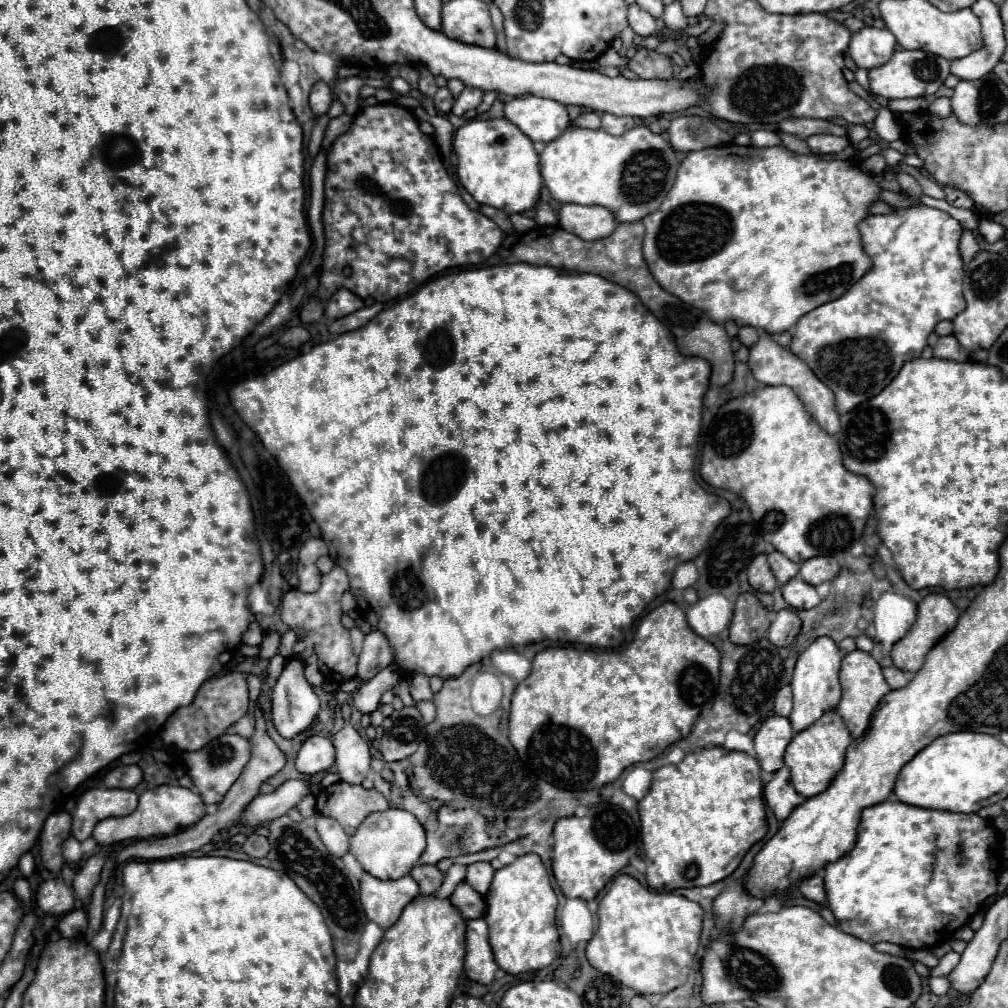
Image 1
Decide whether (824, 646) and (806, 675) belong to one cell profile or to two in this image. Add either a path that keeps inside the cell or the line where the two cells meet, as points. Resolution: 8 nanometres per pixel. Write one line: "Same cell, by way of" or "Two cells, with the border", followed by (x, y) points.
Same cell, by way of (808, 676)

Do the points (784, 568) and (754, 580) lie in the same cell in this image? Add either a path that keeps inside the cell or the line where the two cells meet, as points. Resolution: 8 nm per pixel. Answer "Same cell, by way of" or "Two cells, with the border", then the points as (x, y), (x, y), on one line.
Two cells, with the border (767, 554), (769, 566), (771, 567), (771, 570), (773, 571), (775, 578), (777, 578), (779, 586)

